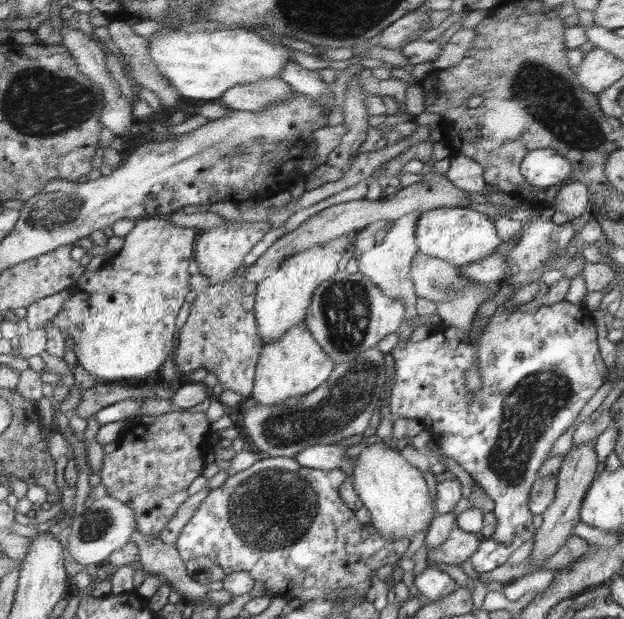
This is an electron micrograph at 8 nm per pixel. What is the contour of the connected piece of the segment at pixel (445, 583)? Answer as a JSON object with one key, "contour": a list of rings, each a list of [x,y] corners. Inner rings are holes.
{"contour":[[[427,567],[415,577],[415,586],[421,595],[429,600],[429,603],[435,603],[449,597],[457,590],[458,584],[445,571]]]}

